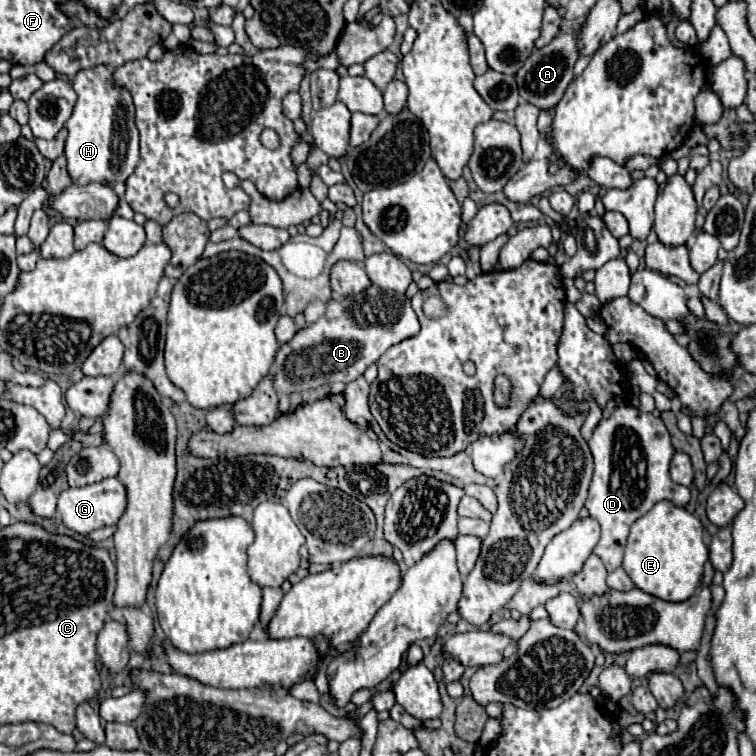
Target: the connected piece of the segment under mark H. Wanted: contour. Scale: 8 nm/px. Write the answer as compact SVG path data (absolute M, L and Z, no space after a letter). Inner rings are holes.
M97 66L91 70L79 70L73 78L73 90L77 92L77 104L67 120L67 170L73 184L89 182L125 182L139 162L139 130L135 126L135 104L127 88L113 84L113 72L109 66Z

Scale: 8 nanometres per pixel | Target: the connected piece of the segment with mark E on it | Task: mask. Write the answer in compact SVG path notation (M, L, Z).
M657 502L631 526L623 570L639 590L667 602L685 602L701 584L707 560L709 550L703 542L701 520L671 502Z

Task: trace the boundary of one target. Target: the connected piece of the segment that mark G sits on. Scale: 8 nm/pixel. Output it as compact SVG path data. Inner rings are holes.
M107 478L99 484L63 490L59 496L57 512L61 514L61 520L69 530L79 532L79 534L89 534L105 526L115 526L121 514L125 512L125 506L127 506L127 494L125 494L123 484L117 478Z

